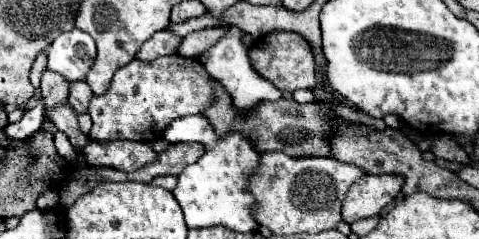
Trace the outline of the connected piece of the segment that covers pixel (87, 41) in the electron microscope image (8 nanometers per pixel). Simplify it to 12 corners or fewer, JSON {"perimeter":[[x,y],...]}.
{"perimeter":[[72,29],[50,47],[48,67],[80,81],[96,57],[94,39]]}

